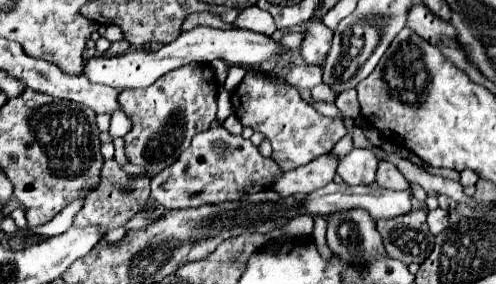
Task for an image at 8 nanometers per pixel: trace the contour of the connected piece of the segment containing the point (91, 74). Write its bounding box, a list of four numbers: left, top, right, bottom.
[84,27,282,89]

